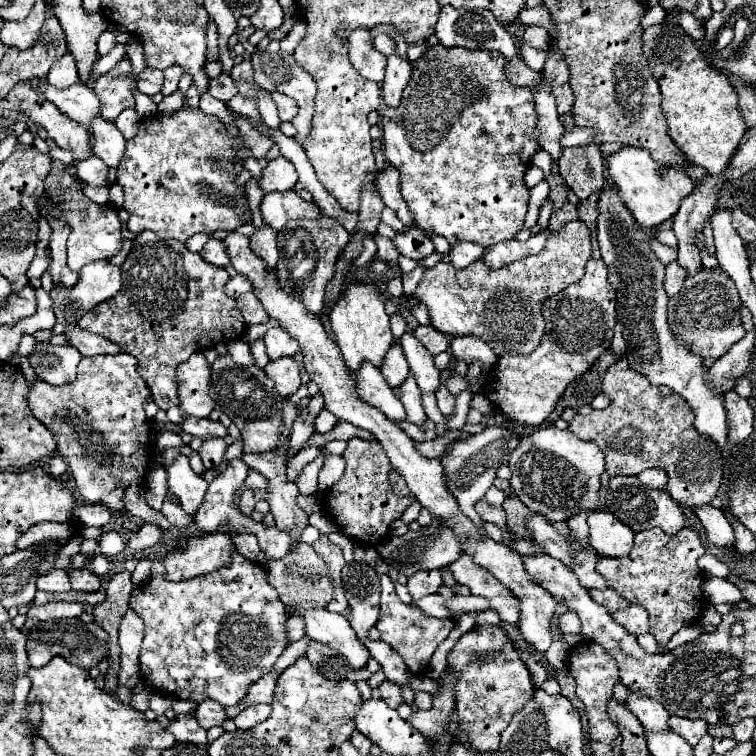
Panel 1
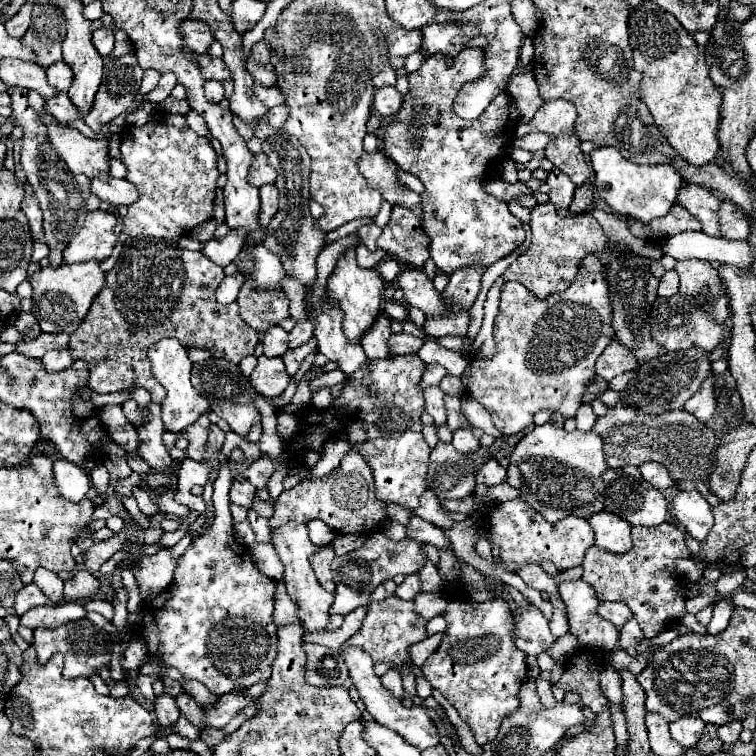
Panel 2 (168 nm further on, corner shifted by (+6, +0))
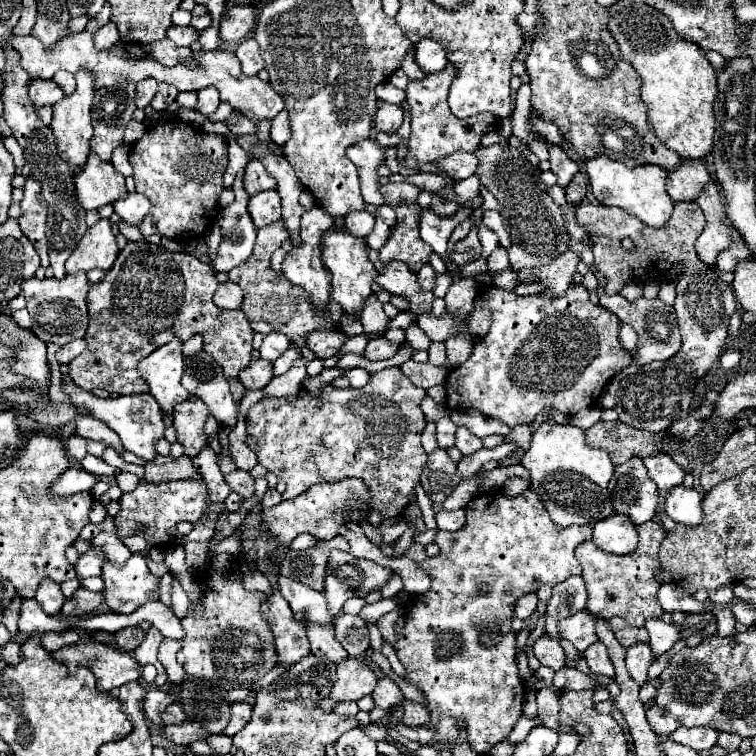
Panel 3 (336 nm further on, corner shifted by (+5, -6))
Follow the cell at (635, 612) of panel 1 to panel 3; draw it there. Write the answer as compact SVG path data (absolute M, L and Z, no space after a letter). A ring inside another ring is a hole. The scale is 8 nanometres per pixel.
M638 643L626 651L628 673L638 685L644 685L648 681L648 667L652 665L652 661L654 661L654 653L646 643Z

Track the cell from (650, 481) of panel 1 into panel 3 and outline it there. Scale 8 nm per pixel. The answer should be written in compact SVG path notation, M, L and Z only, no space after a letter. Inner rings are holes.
M654 455L646 457L644 465L648 469L648 477L656 483L660 491L670 491L670 487L676 487L684 481L684 469L672 461L670 455Z

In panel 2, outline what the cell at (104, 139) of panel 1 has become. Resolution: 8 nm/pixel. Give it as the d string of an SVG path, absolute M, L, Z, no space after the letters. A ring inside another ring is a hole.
M61 93L61 97L53 97L53 101L47 101L45 105L57 117L57 121L61 121L61 123L71 123L71 121L77 121L77 119L85 119L85 113L71 103L67 93Z

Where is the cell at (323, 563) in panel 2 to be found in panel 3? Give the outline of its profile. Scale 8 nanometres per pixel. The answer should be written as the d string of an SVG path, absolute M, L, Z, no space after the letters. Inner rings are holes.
M334 537L328 541L318 541L316 547L304 549L304 551L294 551L290 549L286 553L286 559L280 567L282 575L296 577L298 581L304 581L316 591L322 591L324 587L324 577L326 577L326 555L330 555L332 549L348 551L348 541L344 537Z

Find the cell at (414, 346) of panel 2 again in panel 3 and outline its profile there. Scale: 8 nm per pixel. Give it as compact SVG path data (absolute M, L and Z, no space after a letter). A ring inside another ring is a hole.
M378 337L378 339L372 339L366 349L364 349L364 357L370 359L370 361L376 361L376 359L390 359L394 357L398 351L398 347L394 347L392 343L386 343L386 339Z

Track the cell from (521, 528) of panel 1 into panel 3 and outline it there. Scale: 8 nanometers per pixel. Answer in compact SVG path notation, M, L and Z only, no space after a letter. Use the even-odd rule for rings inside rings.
M526 489L524 493L520 493L520 495L516 495L516 497L508 497L504 491L480 493L480 495L476 495L476 497L478 497L478 499L472 499L472 501L466 505L466 525L464 525L462 529L452 531L452 533L450 533L450 531L438 531L438 533L436 533L436 539L434 539L434 541L436 541L436 545L440 547L440 555L436 555L436 557L426 557L426 559L420 563L420 569L426 571L426 575L432 579L432 585L430 585L430 589L428 589L426 593L416 595L416 599L414 599L414 601L410 603L410 607L406 609L406 613L404 613L404 629L400 631L398 641L396 641L396 645L398 645L396 655L398 655L400 663L402 663L404 669L406 669L404 681L408 681L410 685L414 685L416 689L420 689L420 691L424 693L424 697L426 697L426 701L428 701L426 709L428 709L428 713L430 713L430 723L424 723L424 725L420 725L420 727L406 727L404 723L400 723L400 721L396 723L396 721L392 719L392 721L388 721L388 727L390 727L390 729L396 729L406 741L420 743L420 745L432 745L432 747L450 751L450 749L456 745L456 741L458 741L458 727L456 727L454 721L456 721L458 717L462 717L462 719L466 721L466 725L468 725L466 731L468 731L468 743L470 743L470 747L472 747L476 753L484 755L484 753L488 753L496 743L504 741L504 739L510 735L510 731L514 729L514 723L516 723L518 717L522 715L524 685L522 685L522 679L520 679L520 675L518 675L516 647L514 647L516 637L514 637L514 631L512 631L512 627L510 627L510 621L512 621L512 617L514 617L514 607L516 607L516 603L518 603L520 597L524 597L524 595L528 595L528 593L536 593L542 585L556 585L556 583L562 583L564 579L568 579L568 577L572 577L572 575L580 575L582 569L578 567L578 561L574 559L574 547L576 547L580 541L590 539L590 537L592 537L592 529L590 529L588 525L582 525L582 527L580 527L580 525L560 527L560 525L552 523L548 511L544 509L542 501L538 499L538 495L536 495L532 489ZM480 585L488 585L488 593L480 593Z

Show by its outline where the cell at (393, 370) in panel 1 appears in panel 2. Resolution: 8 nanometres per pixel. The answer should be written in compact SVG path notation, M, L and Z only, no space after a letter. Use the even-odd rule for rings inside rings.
M381 313L377 325L373 325L373 329L369 329L369 333L365 333L365 341L361 341L365 353L369 359L389 359L391 357L391 349L389 349L389 337L391 337L391 319Z

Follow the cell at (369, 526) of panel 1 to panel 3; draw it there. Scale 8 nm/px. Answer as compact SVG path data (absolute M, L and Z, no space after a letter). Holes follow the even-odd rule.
M342 479L338 483L326 483L326 485L318 483L290 501L282 501L270 509L262 509L262 519L268 523L272 535L282 545L290 545L292 539L298 537L300 533L310 533L316 539L330 539L336 537L338 527L346 523L346 519L342 519L338 509L346 509L346 507L364 509L364 517L366 517L368 515L366 501L368 501L368 491L360 479Z

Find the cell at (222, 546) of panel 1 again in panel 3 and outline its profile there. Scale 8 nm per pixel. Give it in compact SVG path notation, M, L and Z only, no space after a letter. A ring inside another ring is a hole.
M134 553L126 563L102 565L104 603L114 613L132 613L160 589L160 579L146 567L146 559Z

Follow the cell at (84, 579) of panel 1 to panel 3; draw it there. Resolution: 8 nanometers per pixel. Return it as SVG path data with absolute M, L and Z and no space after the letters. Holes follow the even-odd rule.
M80 587L76 591L76 595L64 603L62 615L64 617L84 617L84 615L90 615L92 611L96 611L96 607L100 603L102 603L102 593L94 593L94 591Z

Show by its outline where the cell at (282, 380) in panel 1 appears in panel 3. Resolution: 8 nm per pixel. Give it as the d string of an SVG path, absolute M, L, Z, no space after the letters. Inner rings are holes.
M258 359L258 361L252 361L248 367L244 367L240 373L238 373L238 381L250 391L250 389L264 389L270 379L274 377L272 373L272 363L270 361L264 361L264 359Z

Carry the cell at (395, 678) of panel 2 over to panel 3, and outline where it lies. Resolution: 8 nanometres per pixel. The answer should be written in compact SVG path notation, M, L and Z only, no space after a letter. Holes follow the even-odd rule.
M390 677L378 679L378 687L374 689L372 697L374 697L374 703L376 703L380 709L388 709L388 707L392 707L392 705L398 705L398 703L402 703L402 699L404 699L400 687L398 687Z

